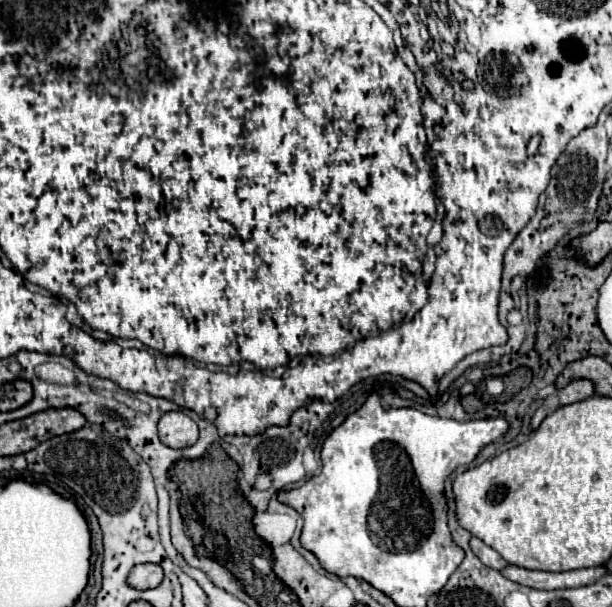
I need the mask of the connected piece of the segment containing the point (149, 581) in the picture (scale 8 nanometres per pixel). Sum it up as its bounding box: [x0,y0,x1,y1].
[128,564,164,590]

